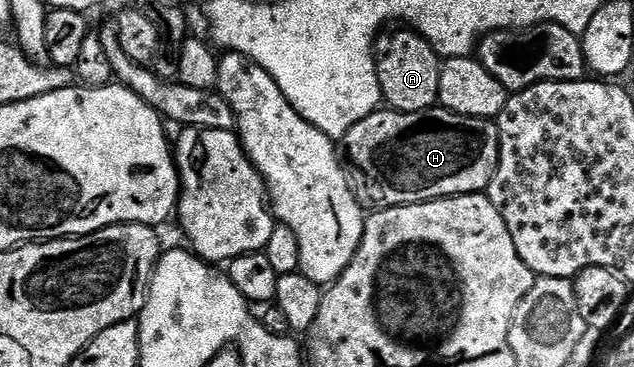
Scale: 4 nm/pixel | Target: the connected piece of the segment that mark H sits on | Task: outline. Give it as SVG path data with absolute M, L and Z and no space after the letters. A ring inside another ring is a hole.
M440 105L431 111L406 115L392 109L378 109L363 117L359 125L355 125L345 134L343 155L351 168L351 183L356 194L366 204L369 202L370 208L402 207L426 203L432 199L450 199L453 195L488 192L489 182L496 175L499 165L501 138L494 120L468 119L462 115L452 115Z

